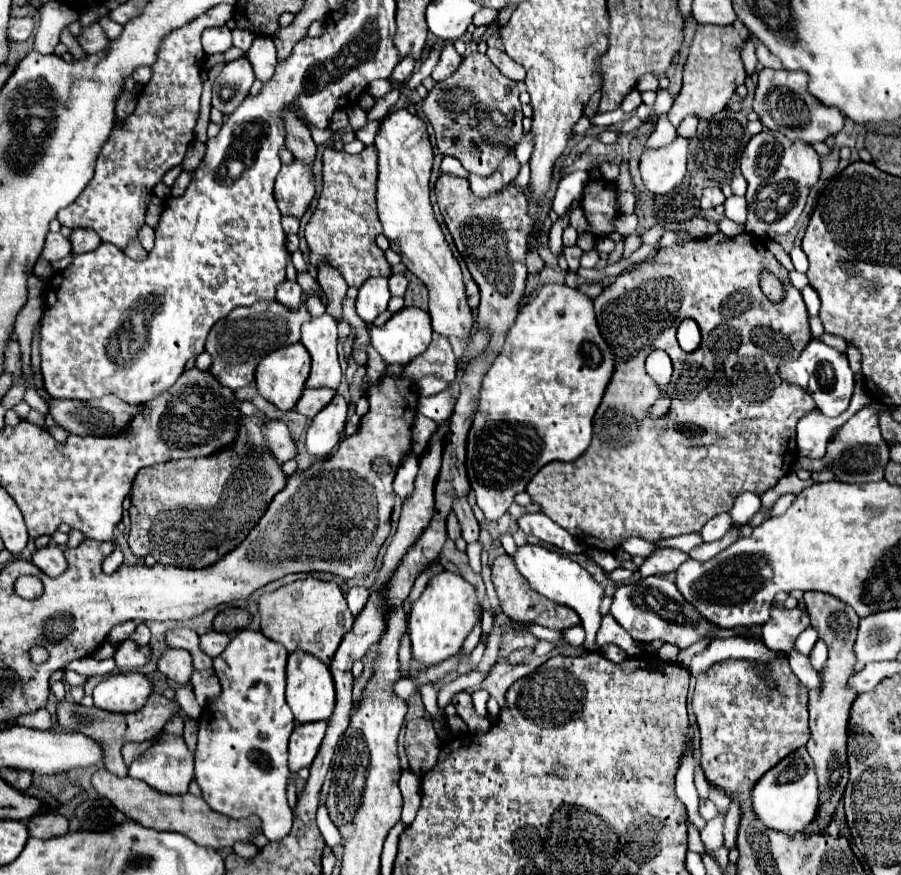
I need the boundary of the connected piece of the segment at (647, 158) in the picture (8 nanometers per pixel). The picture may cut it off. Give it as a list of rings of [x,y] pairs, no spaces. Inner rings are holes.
[[[677,138],[673,144],[643,152],[639,170],[649,192],[667,194],[681,184],[687,172],[687,146],[685,138]]]

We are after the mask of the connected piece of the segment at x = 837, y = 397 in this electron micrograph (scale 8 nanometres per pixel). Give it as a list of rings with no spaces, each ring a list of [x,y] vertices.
[[[817,339],[809,342],[809,346],[803,350],[803,354],[797,360],[787,361],[787,364],[783,364],[779,368],[779,374],[783,376],[783,380],[787,380],[791,384],[799,384],[803,390],[807,390],[813,396],[817,408],[825,416],[839,416],[841,412],[845,412],[851,402],[853,388],[855,388],[855,376],[853,376],[847,356],[841,350],[831,348]]]

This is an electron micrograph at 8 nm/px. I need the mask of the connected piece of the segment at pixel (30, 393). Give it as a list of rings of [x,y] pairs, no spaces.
[[[27,388],[27,392],[25,392],[25,402],[27,402],[33,410],[41,412],[43,416],[47,416],[47,404],[45,404],[45,400],[37,394],[35,388]]]

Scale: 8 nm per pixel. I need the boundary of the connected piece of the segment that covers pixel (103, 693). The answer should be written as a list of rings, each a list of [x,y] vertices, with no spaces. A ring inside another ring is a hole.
[[[141,672],[113,674],[99,682],[93,690],[95,706],[109,712],[129,714],[143,708],[149,694],[153,692],[153,684],[147,676],[139,680],[131,680],[131,676]]]

